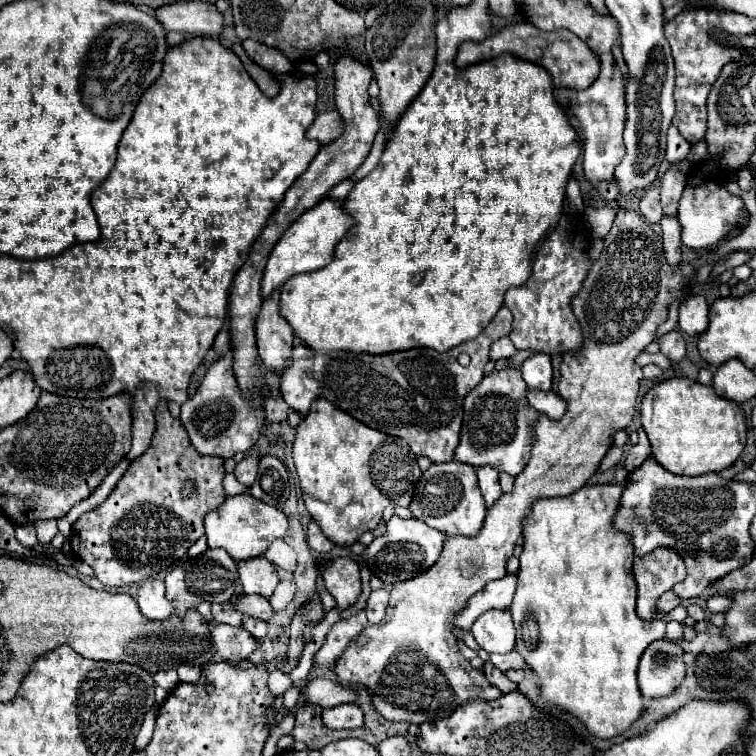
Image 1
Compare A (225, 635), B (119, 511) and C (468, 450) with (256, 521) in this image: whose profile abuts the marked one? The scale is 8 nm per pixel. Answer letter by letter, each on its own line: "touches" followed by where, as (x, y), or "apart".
A: apart
B: touches (210, 512)
C: apart

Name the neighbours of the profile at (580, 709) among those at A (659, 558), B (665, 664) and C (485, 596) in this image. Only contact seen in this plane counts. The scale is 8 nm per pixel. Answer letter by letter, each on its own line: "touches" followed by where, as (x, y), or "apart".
A: touches (636, 598)
B: touches (638, 666)
C: touches (514, 591)

